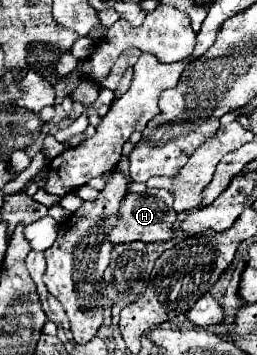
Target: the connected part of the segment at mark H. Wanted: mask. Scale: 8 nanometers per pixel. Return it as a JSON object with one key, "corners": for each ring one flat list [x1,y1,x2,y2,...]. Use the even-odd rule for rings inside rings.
{"corners":[[148,189,144,195,130,193,126,201,120,205,120,223,110,231,110,241,114,245,144,241,144,243,164,243,176,237,176,219,178,213,174,211,174,197,166,189]]}

